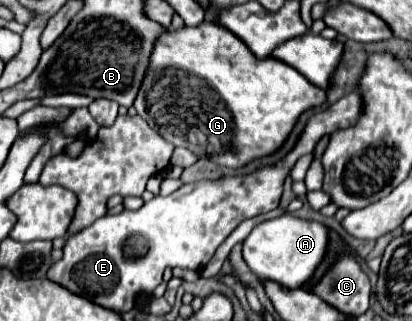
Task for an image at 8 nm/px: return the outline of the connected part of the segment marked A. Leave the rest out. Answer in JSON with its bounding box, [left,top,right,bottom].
[243,215,329,287]

